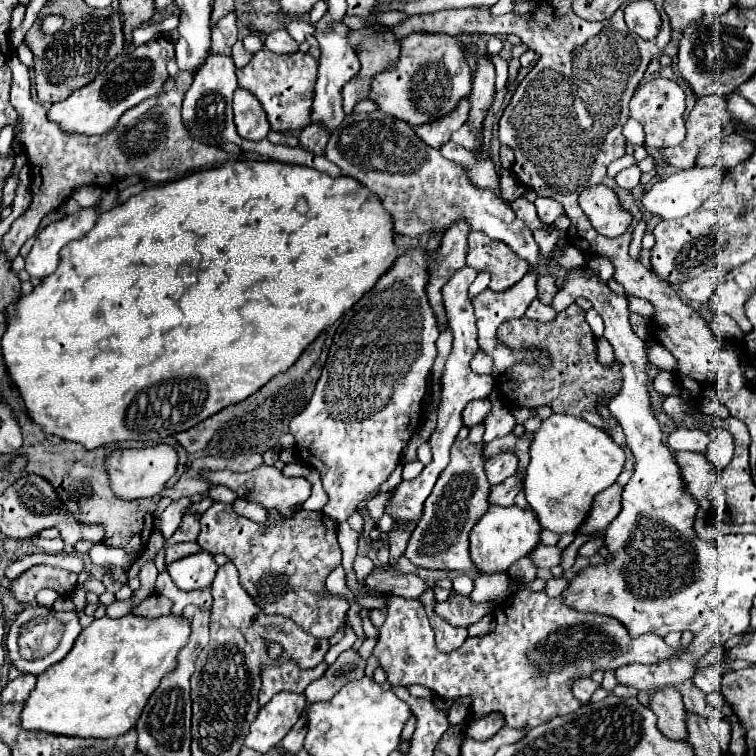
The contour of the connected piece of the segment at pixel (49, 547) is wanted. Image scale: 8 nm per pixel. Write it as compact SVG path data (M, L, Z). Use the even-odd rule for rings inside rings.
M34 536L30 542L32 542L34 546L38 546L42 552L50 552L50 554L58 554L58 552L64 550L64 542L62 542L60 536L58 536L58 538L52 538L52 540L42 540L42 538Z

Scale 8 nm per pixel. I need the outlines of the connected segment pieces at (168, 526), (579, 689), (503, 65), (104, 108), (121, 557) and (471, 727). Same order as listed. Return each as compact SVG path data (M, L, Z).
M180 498L180 500L172 502L172 504L162 512L162 516L156 520L156 524L160 526L164 538L170 538L170 536L176 532L176 528L180 526L182 516L188 512L188 508L190 508L192 504L194 504L194 502L192 502L190 498Z
M582 678L582 680L576 680L574 684L574 696L580 700L580 702L588 702L590 696L594 694L594 690L598 690L598 684L594 684L590 678Z
M492 56L492 62L496 66L496 88L502 90L508 82L508 60L504 60L500 56Z
M156 36L150 42L138 46L134 52L114 58L96 80L72 92L64 102L52 104L46 112L46 118L50 122L56 122L66 134L104 134L116 124L124 110L160 92L160 86L164 86L164 78L168 76L166 62L170 58L174 58L174 44L164 36Z
M94 544L88 550L88 556L94 566L102 566L102 564L116 564L116 566L126 566L126 568L132 566L132 562L128 560L128 554L124 554L124 550L108 548L104 544Z
M488 714L476 722L470 722L466 728L466 736L472 740L488 740L504 726L502 714Z

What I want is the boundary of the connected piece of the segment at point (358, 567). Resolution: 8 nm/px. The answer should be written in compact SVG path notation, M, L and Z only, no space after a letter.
M356 556L354 560L354 572L358 576L358 580L364 584L364 576L370 574L370 570L374 568L374 562L368 556Z

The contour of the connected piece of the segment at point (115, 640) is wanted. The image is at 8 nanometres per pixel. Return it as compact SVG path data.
M134 614L116 620L108 616L94 620L80 632L80 638L74 642L74 648L64 660L36 676L36 688L24 702L20 724L24 730L40 730L76 738L116 738L126 734L136 726L136 720L140 718L152 690L160 684L160 678L168 674L168 670L176 668L176 654L180 652L180 646L188 642L190 632L190 620L182 616L174 618L172 614L156 620L136 618Z

